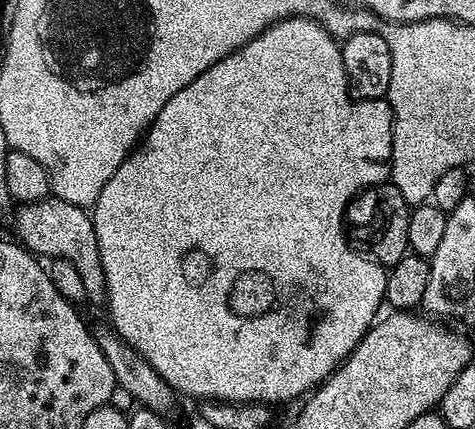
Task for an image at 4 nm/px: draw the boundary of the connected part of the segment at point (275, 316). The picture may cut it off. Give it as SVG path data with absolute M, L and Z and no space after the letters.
M287 16L285 20L278 20L265 28L260 35L252 38L244 46L240 46L232 54L220 58L200 78L188 82L184 90L179 90L168 98L168 103L164 105L164 110L156 114L156 118L150 124L150 128L142 137L137 148L131 152L129 158L125 160L108 178L104 190L100 190L100 198L92 205L92 219L96 230L96 242L100 246L100 262L104 266L104 278L106 279L106 299L105 307L110 307L110 320L113 331L117 332L118 337L125 344L131 344L141 356L154 367L156 374L164 378L174 387L175 393L186 396L199 396L199 401L207 400L227 400L233 404L264 404L275 406L282 404L285 400L294 400L297 396L305 397L314 391L319 384L323 383L333 372L341 366L354 352L355 346L364 338L364 334L370 329L370 325L375 323L379 315L378 307L383 307L386 298L386 273L387 269L379 264L377 260L369 255L361 256L359 249L351 244L348 239L347 229L342 229L342 220L347 219L348 209L351 207L350 199L357 197L363 188L372 188L385 185L390 178L390 159L392 158L392 138L394 137L394 112L390 108L389 100L356 100L354 99L350 86L346 82L346 71L344 70L344 58L339 41L330 35L330 31L319 24L316 20L310 20L306 16Z

